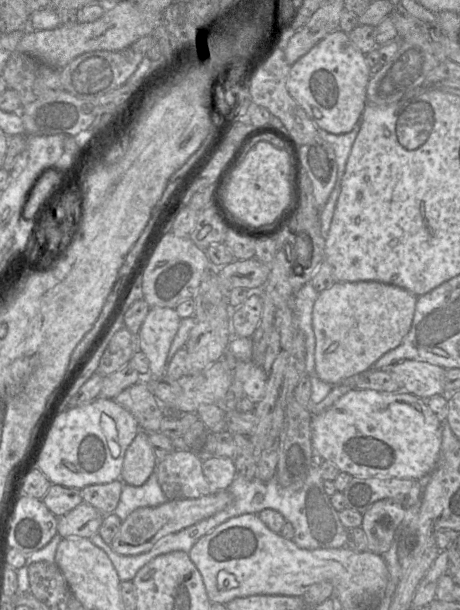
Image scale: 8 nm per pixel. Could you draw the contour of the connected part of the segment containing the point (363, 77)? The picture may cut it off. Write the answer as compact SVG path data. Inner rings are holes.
M339 28L325 36L308 53L291 65L287 78L287 89L290 95L318 128L332 134L350 132L361 119L367 104L366 89L371 77L370 67L366 63L365 54L355 47L348 34Z

